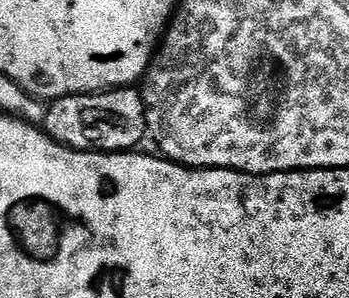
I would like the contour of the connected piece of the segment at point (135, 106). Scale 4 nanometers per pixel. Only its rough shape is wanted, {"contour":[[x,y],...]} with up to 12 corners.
{"contour":[[134,87],[49,102],[44,132],[85,153],[147,140]]}

